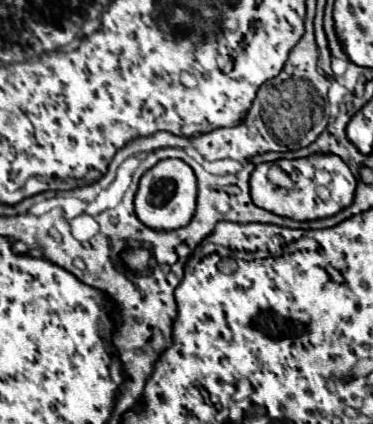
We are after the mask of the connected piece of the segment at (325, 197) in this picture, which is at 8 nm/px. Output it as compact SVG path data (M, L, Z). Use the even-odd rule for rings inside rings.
M311 154L297 160L277 160L273 166L279 166L289 178L291 186L279 186L269 180L267 170L271 164L259 164L251 172L251 198L259 208L265 208L273 214L287 216L293 220L317 220L335 216L339 210L347 208L353 202L357 180L353 178L349 166L335 154Z

